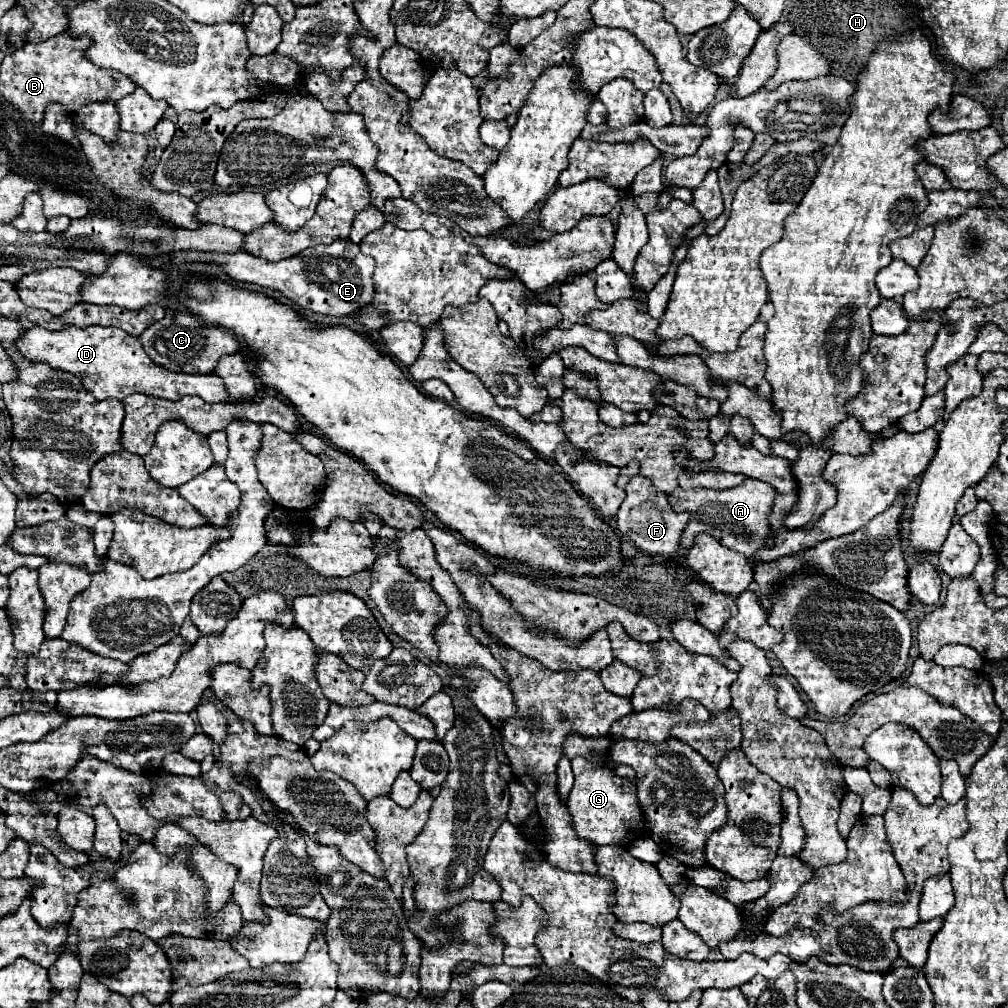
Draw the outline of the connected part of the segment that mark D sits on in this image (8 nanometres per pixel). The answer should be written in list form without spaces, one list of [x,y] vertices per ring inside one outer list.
[[[31,327],[25,329],[23,335],[15,341],[19,353],[31,361],[31,363],[47,363],[55,369],[73,373],[83,389],[91,393],[95,399],[119,399],[133,393],[145,393],[153,397],[163,397],[169,401],[177,401],[183,395],[199,395],[207,403],[219,403],[219,401],[231,401],[223,381],[215,377],[213,373],[207,375],[187,375],[187,373],[171,373],[165,367],[155,365],[147,353],[143,351],[137,337],[127,335],[119,327],[63,327],[59,331],[47,331],[43,327]]]

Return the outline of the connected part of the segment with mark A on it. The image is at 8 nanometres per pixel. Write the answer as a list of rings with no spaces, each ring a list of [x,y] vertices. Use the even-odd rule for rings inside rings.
[[[749,479],[739,487],[713,491],[713,489],[689,489],[689,491],[673,491],[669,495],[669,503],[675,511],[689,511],[691,519],[683,531],[681,545],[691,547],[697,533],[707,533],[715,537],[721,545],[735,549],[737,553],[753,559],[759,549],[771,547],[775,543],[775,531],[769,525],[769,515],[775,503],[777,491],[775,487],[761,483],[759,479]]]

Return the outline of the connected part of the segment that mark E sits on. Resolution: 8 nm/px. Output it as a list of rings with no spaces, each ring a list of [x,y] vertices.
[[[337,239],[329,245],[315,245],[299,255],[283,259],[279,263],[255,257],[251,253],[241,255],[215,255],[215,253],[197,253],[197,251],[181,251],[173,255],[173,267],[181,267],[183,263],[193,261],[213,261],[225,267],[225,273],[235,281],[255,283],[267,289],[281,291],[291,301],[299,303],[305,309],[315,313],[323,313],[329,317],[355,317],[361,309],[373,303],[375,287],[373,287],[373,271],[375,261],[359,251],[355,243],[349,239]]]

